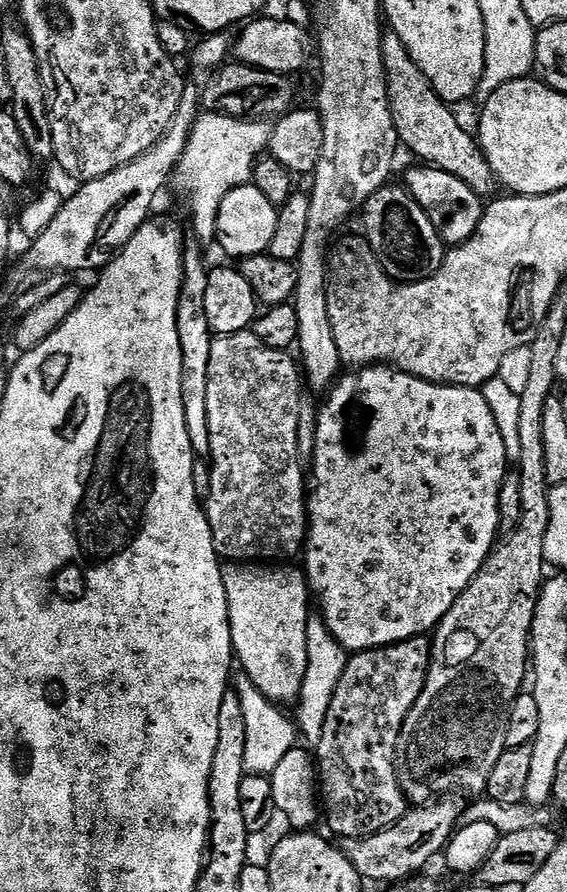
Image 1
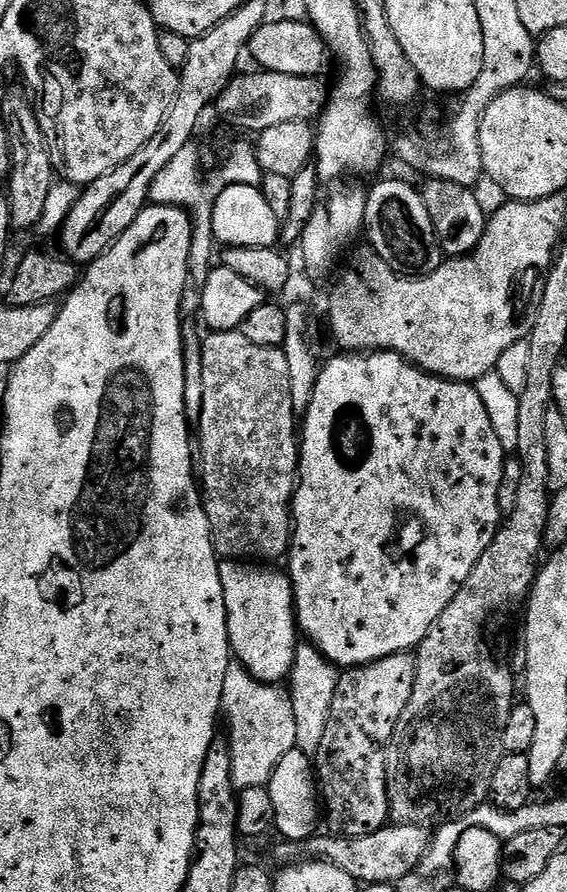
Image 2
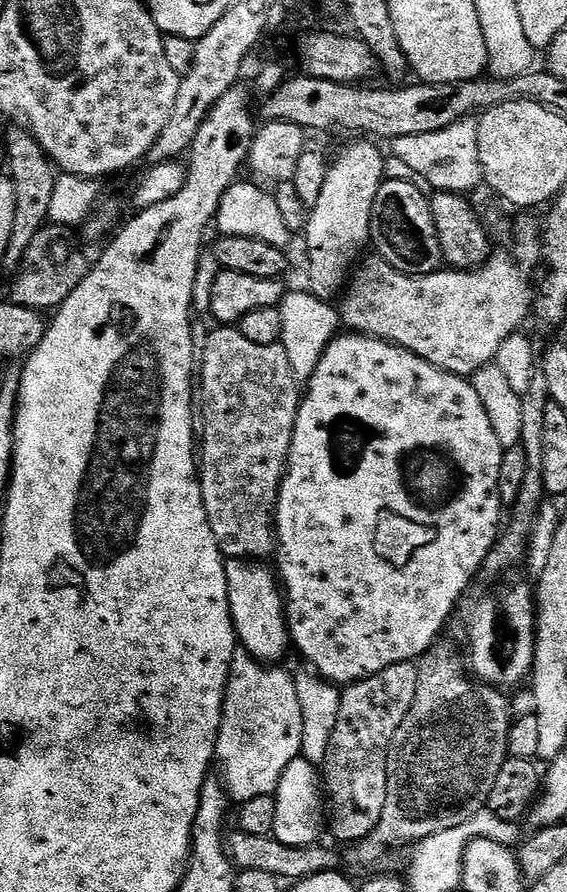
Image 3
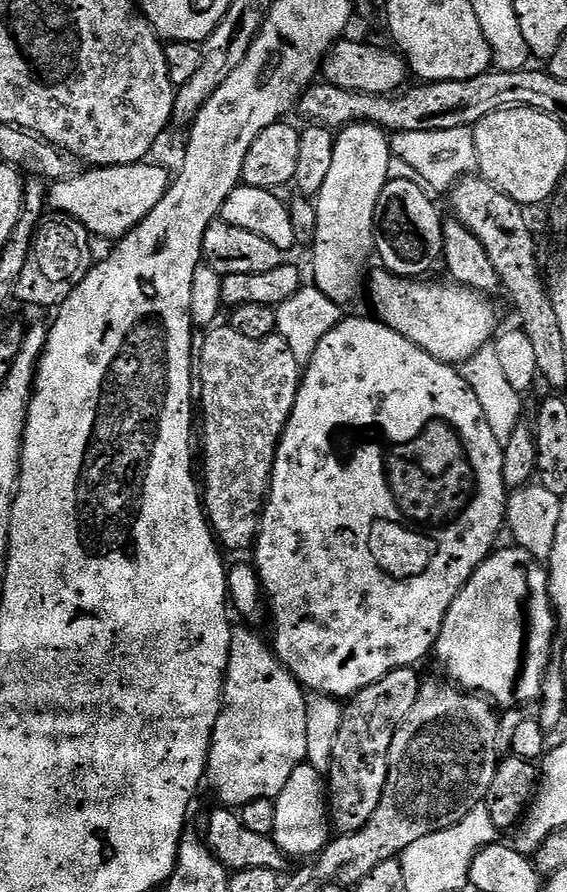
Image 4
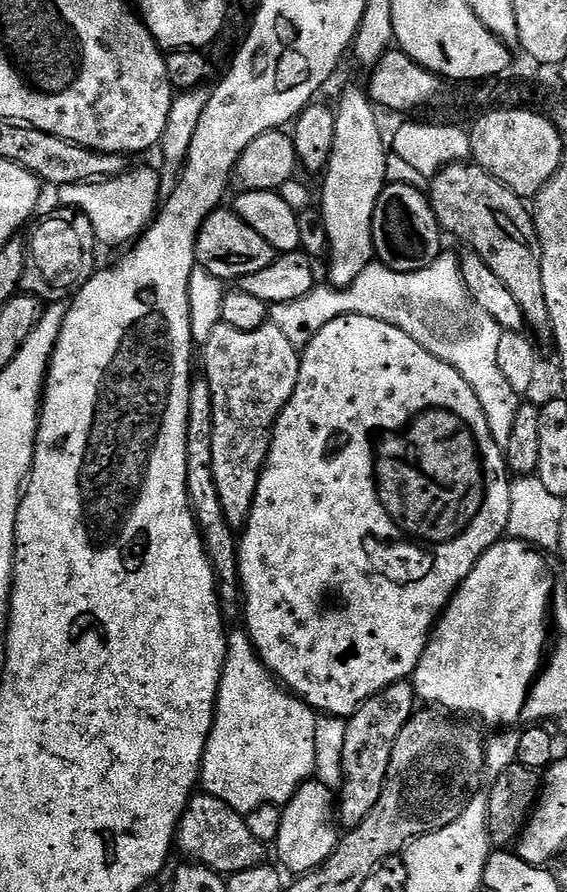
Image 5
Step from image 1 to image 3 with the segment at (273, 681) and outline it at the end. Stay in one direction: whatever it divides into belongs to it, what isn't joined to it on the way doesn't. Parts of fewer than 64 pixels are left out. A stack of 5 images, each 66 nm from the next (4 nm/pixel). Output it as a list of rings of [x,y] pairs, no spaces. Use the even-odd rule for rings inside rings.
[[[229,559],[225,563],[228,601],[232,624],[243,649],[261,662],[280,662],[290,652],[290,633],[286,615],[286,600],[275,571],[267,572],[259,563]]]

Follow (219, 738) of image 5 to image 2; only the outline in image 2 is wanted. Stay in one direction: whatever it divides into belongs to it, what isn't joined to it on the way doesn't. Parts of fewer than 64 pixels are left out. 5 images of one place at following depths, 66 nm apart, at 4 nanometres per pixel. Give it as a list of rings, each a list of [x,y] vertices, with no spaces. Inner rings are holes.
[[[234,662],[226,670],[226,682],[224,683],[223,715],[228,715],[228,740],[232,754],[232,778],[237,789],[263,788],[271,780],[278,762],[290,754],[290,750],[296,747],[298,738],[298,722],[294,714],[291,695],[283,692],[283,687],[275,684],[264,684],[258,678],[248,673],[247,668],[239,662]]]

